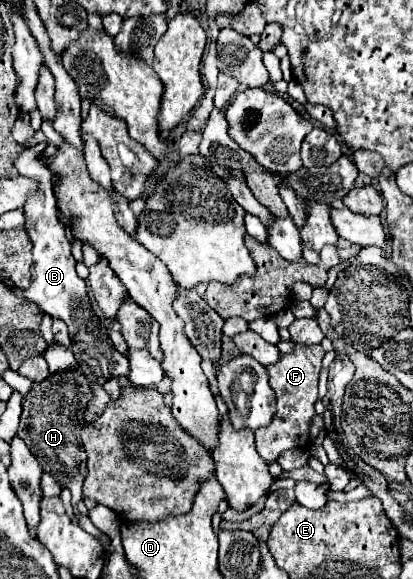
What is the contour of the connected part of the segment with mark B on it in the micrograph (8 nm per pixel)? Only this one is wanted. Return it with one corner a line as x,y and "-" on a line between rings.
41,144
27,148
17,158
17,172
21,176
33,178
39,182
37,196
29,196
25,208
25,230
29,238
33,240
33,266
31,266
31,286
27,290
19,290
17,294
33,300
39,304
39,308
53,318
61,318
69,326
71,336
71,348
75,354
75,360
81,368
81,372
95,384
105,384
109,378
115,376
129,376
129,360
119,354
109,340
107,328
101,324
97,314
91,310
89,296
87,296
87,284
81,280
75,272
75,258
71,254
71,244
65,236
65,226
57,218
57,204
55,204
55,192
51,188
51,172
49,166
39,158
39,152
45,150

